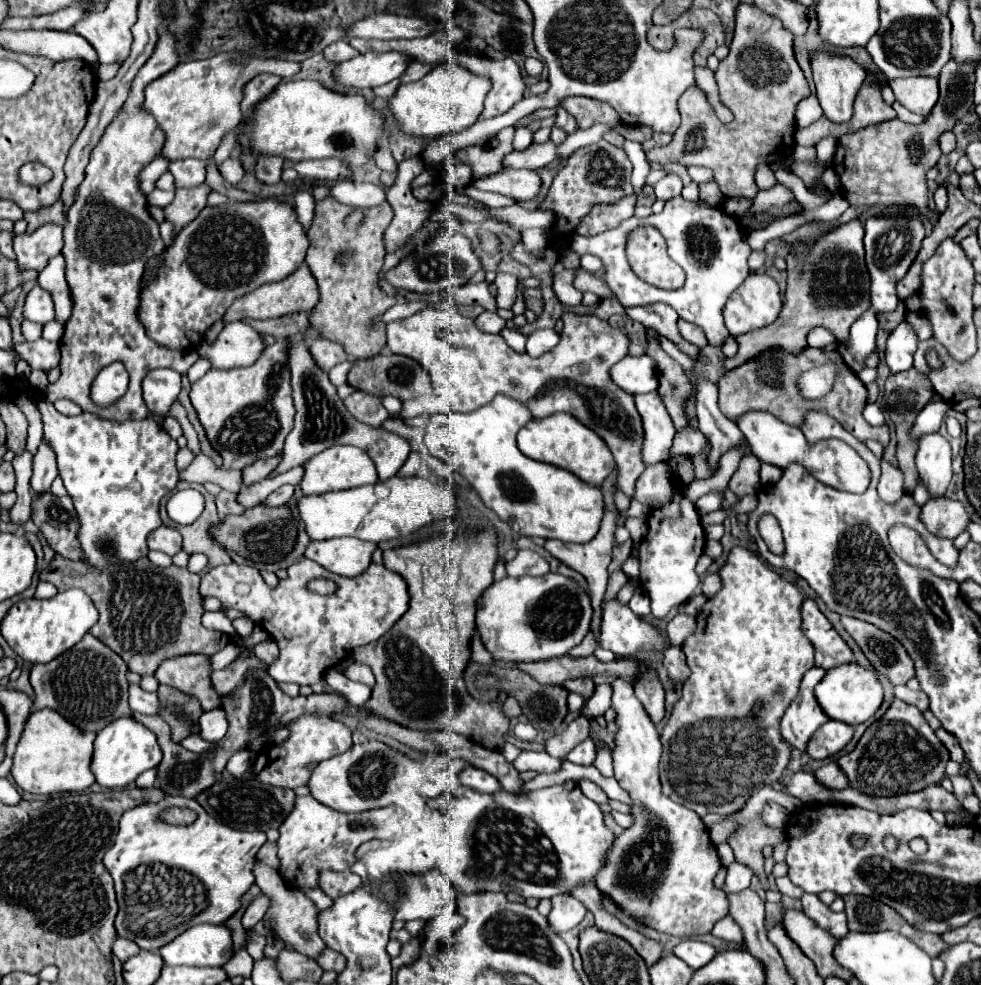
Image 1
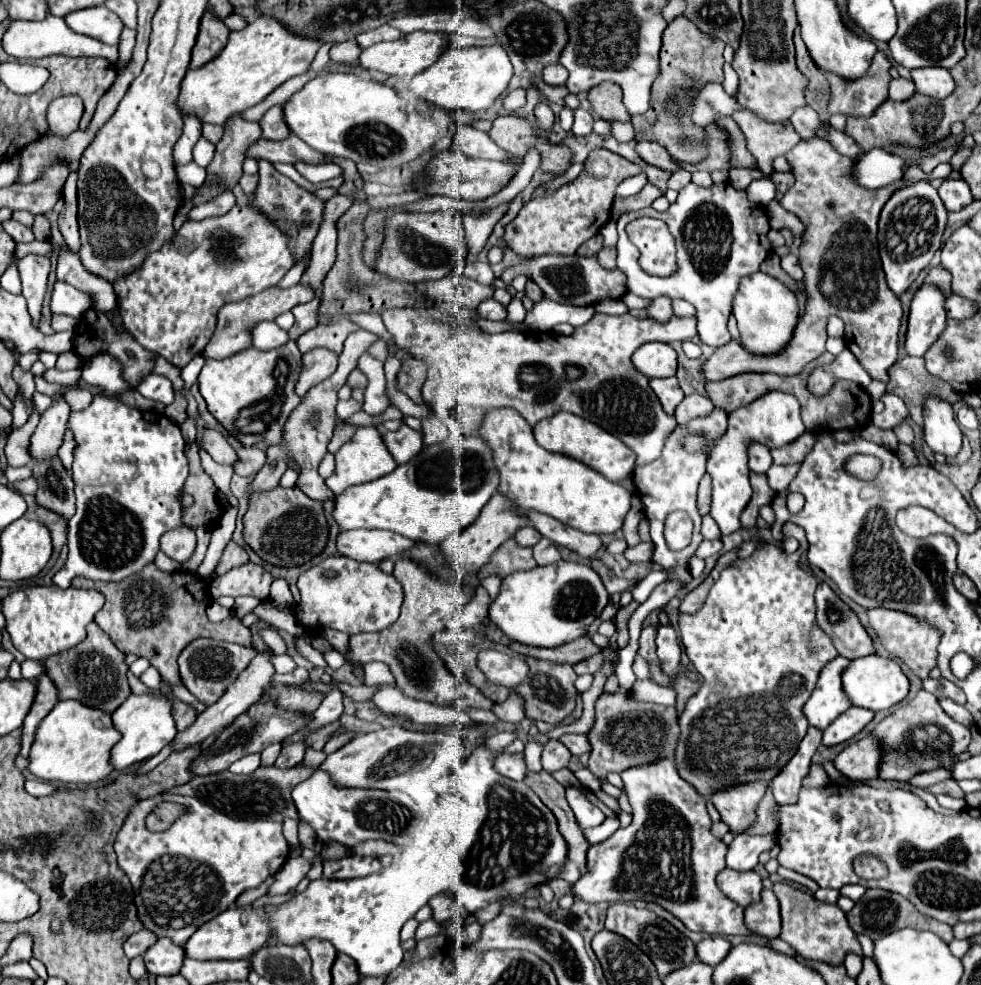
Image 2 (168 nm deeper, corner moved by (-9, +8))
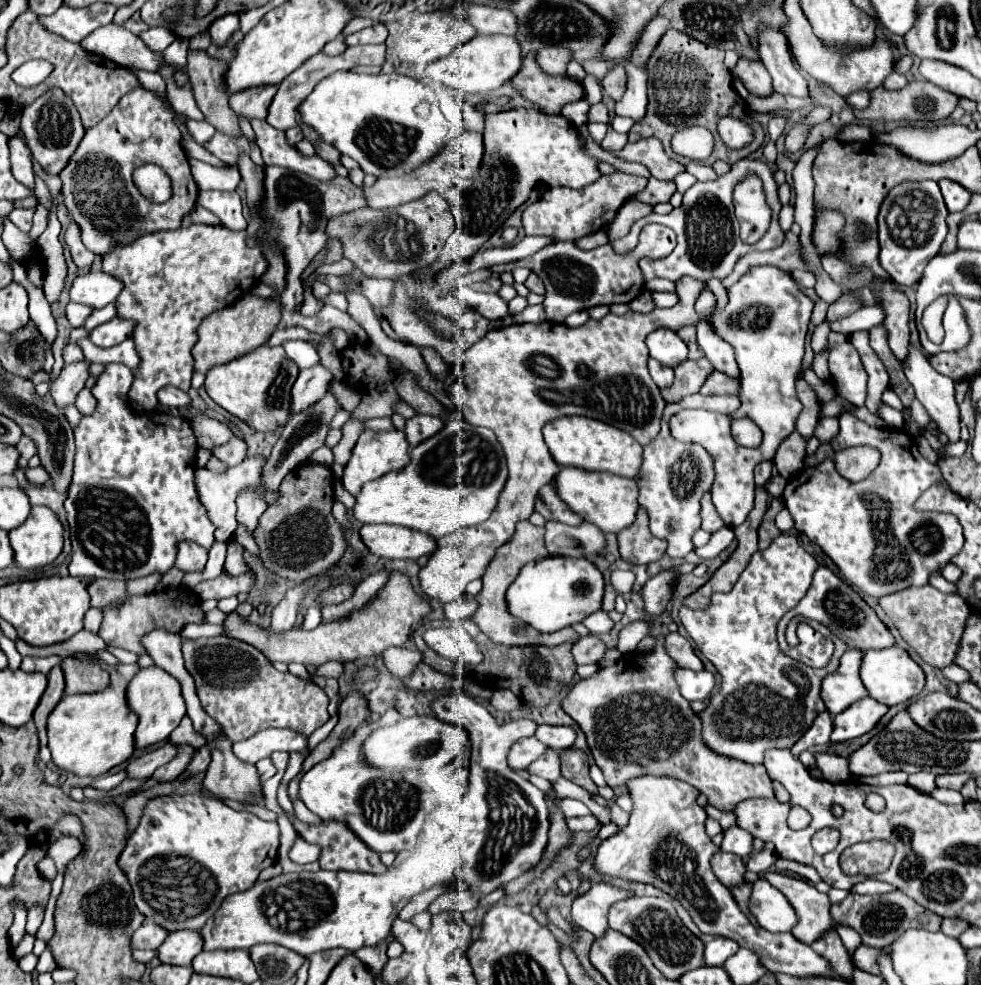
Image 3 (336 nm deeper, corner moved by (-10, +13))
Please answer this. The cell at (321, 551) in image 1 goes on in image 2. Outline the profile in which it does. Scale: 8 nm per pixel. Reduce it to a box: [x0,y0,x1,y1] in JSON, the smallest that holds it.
[337,530,413,562]

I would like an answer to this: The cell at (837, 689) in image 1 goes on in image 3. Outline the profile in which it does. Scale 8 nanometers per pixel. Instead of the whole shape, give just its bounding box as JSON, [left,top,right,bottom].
[860,647,924,707]

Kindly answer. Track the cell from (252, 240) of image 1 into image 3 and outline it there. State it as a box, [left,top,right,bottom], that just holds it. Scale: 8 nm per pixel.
[102,225,270,413]

